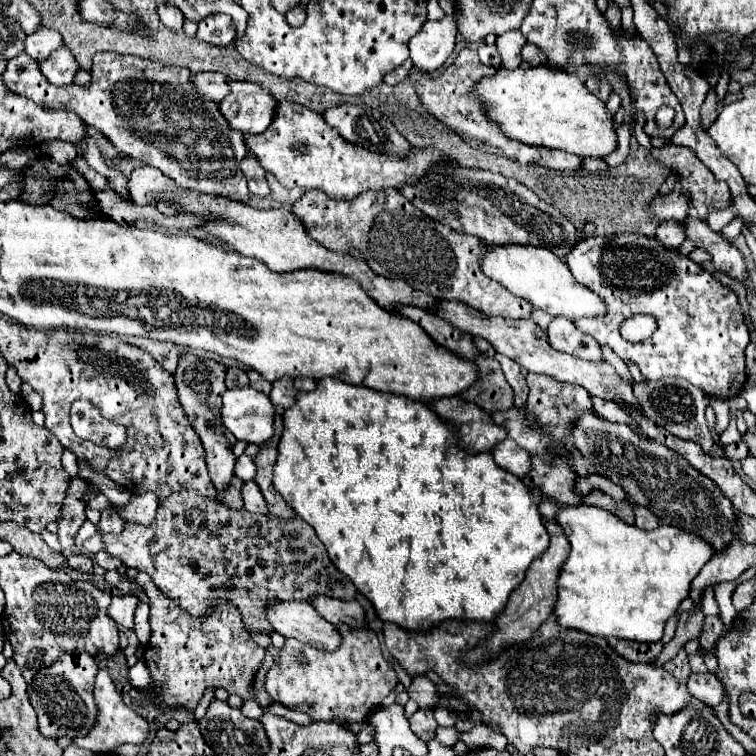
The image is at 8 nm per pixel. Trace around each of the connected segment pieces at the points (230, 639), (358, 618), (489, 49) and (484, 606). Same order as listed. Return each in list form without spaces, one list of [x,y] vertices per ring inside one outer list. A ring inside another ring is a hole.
[[[138,572],[132,580],[148,596],[152,636],[144,650],[144,662],[150,670],[152,686],[146,692],[160,712],[172,714],[178,706],[194,712],[208,686],[226,688],[230,694],[238,694],[244,700],[254,698],[254,676],[262,666],[266,650],[246,634],[234,606],[222,602],[210,618],[198,620],[170,602],[170,598],[154,586],[148,574]]]
[[[316,596],[312,606],[318,610],[322,618],[332,622],[334,626],[350,626],[350,628],[364,628],[366,626],[366,614],[364,608],[354,600],[354,602],[342,602],[326,596]]]
[[[482,44],[482,46],[478,48],[478,56],[480,56],[480,60],[482,60],[484,64],[500,68],[500,54],[498,54],[498,50],[496,50],[494,44]]]
[[[322,378],[318,388],[312,392],[298,392],[292,408],[284,412],[284,432],[278,442],[278,456],[274,464],[272,484],[282,494],[282,498],[290,504],[290,508],[306,520],[322,540],[328,550],[330,560],[342,574],[346,574],[354,586],[374,604],[376,614],[384,622],[394,622],[408,630],[422,630],[434,626],[446,618],[468,618],[468,620],[494,620],[508,602],[512,590],[522,582],[526,568],[534,558],[546,552],[548,532],[538,514],[538,506],[542,502],[542,494],[538,488],[526,486],[514,474],[498,468],[490,454],[468,456],[458,442],[454,442],[454,430],[450,430],[450,422],[442,422],[428,404],[410,400],[406,396],[374,392],[372,388],[344,384],[338,378]]]

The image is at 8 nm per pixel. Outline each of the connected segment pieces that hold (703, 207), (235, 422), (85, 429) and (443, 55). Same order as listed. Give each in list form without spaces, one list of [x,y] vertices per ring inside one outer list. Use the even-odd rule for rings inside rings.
[[[670,144],[658,150],[654,148],[652,156],[680,172],[680,184],[700,212],[700,218],[706,218],[710,210],[722,210],[728,206],[730,192],[726,182],[718,182],[690,148]]]
[[[252,388],[226,390],[222,396],[222,422],[236,440],[262,444],[274,434],[274,406],[268,396]]]
[[[76,400],[72,404],[70,424],[78,438],[112,450],[118,450],[120,444],[126,442],[126,430],[120,424],[104,418],[100,410],[88,400]]]
[[[454,12],[446,14],[442,20],[426,22],[422,30],[410,40],[410,58],[414,66],[428,74],[440,70],[454,50],[456,34],[458,30]]]

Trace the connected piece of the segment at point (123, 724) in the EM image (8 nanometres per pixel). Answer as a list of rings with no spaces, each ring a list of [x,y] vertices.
[[[98,670],[98,674],[96,674],[94,700],[98,706],[96,724],[92,726],[92,730],[84,738],[74,738],[73,744],[80,746],[80,748],[86,748],[90,752],[112,754],[116,750],[116,746],[120,746],[120,744],[142,744],[148,738],[148,722],[134,708],[130,708],[122,702],[122,696],[116,692],[116,686],[106,670]]]

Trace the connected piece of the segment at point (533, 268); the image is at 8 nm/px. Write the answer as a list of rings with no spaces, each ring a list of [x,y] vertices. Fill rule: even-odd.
[[[510,244],[510,246],[492,246],[482,256],[482,272],[488,278],[494,278],[500,282],[504,288],[508,288],[512,294],[524,298],[530,302],[534,308],[544,310],[550,316],[564,316],[570,320],[576,318],[598,318],[604,314],[604,302],[598,294],[592,290],[586,290],[582,284],[574,280],[570,274],[568,266],[564,260],[560,260],[554,252],[542,248],[542,246],[520,246],[520,244]]]

